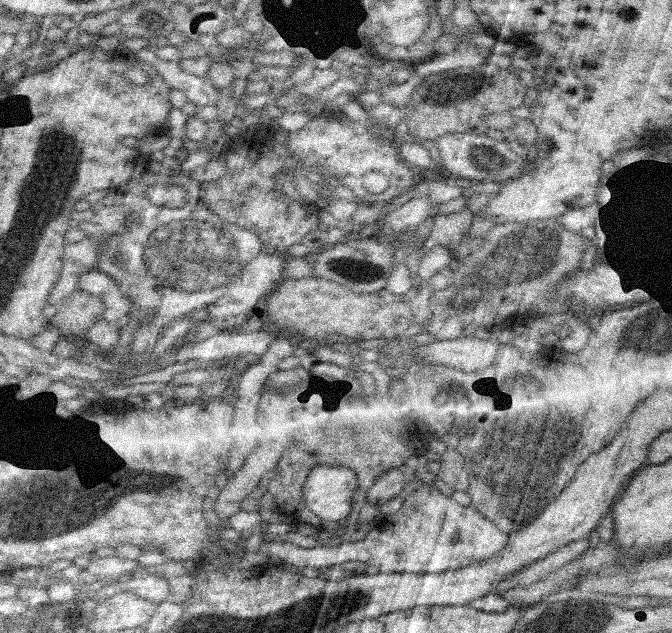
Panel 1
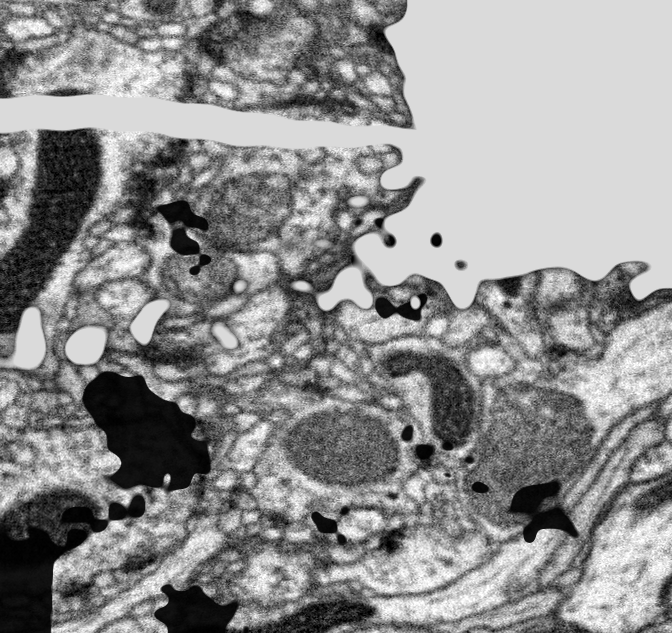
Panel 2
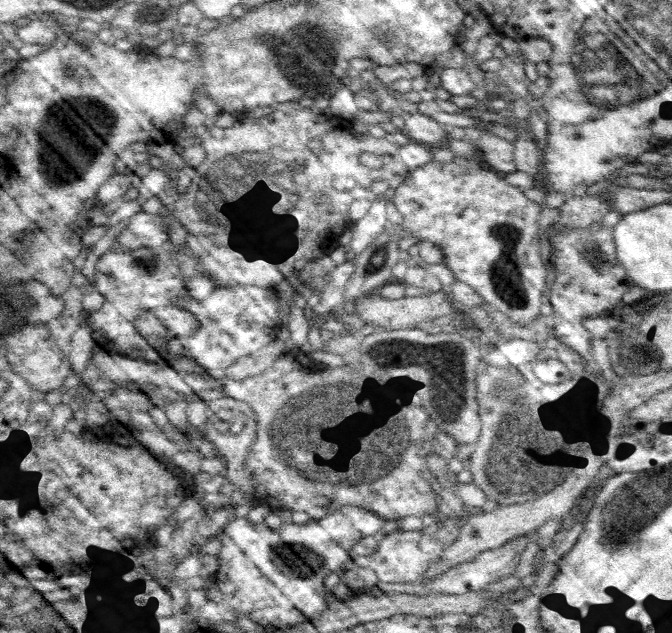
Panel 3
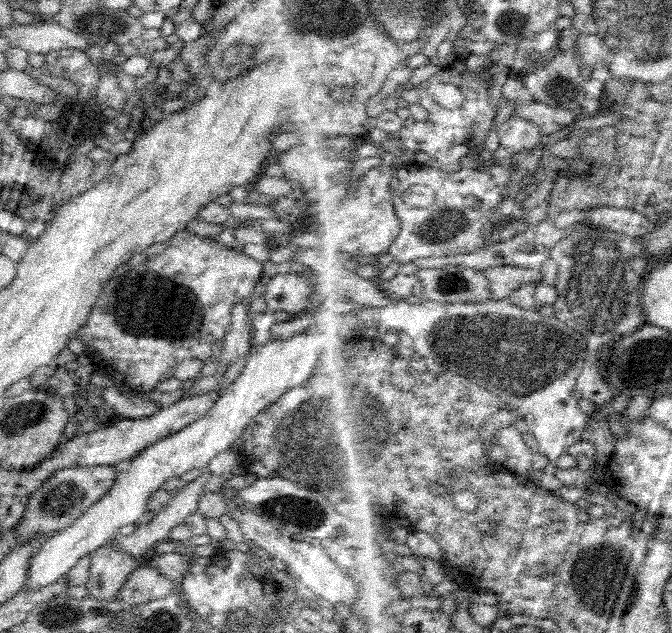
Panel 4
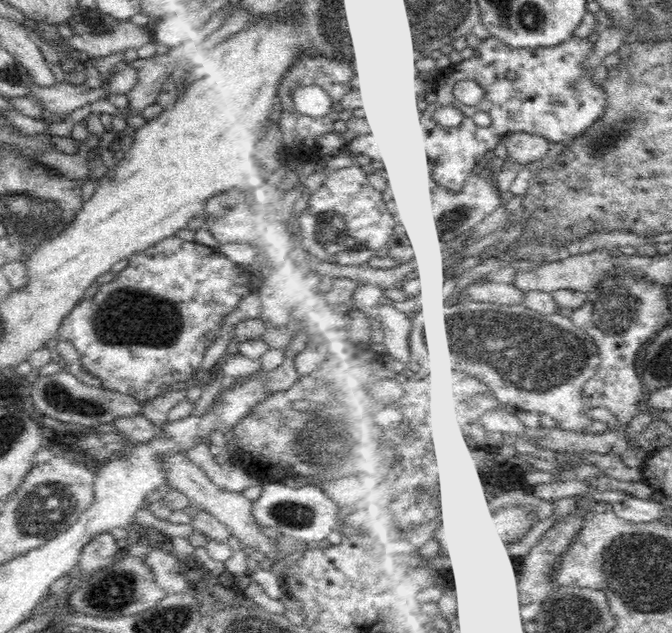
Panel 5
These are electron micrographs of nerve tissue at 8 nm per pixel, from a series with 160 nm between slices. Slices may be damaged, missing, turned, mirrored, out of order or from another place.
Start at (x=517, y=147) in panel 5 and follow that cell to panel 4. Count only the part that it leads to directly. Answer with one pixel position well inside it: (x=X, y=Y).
(x=517, y=135)

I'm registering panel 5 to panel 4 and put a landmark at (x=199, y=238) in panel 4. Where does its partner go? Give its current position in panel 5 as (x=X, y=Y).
(x=184, y=243)

